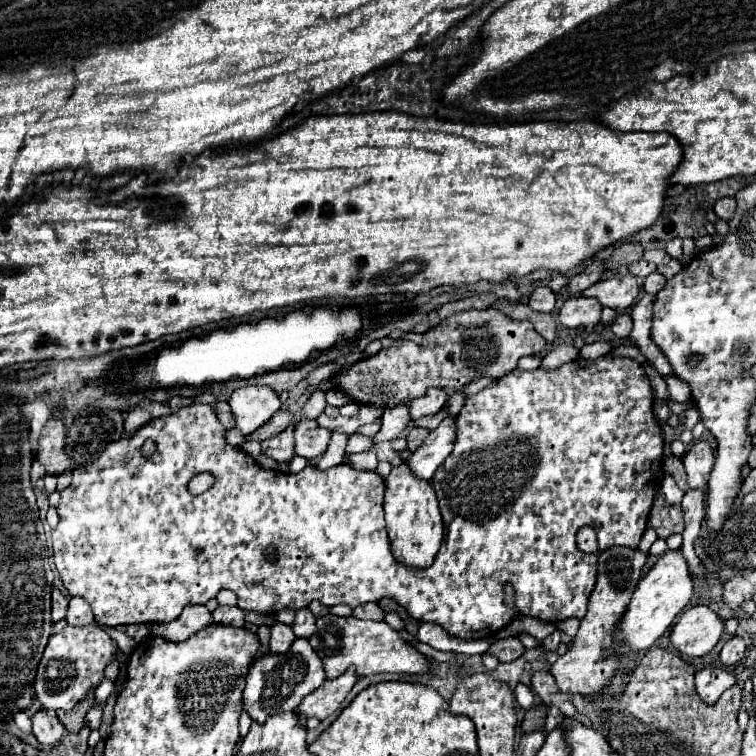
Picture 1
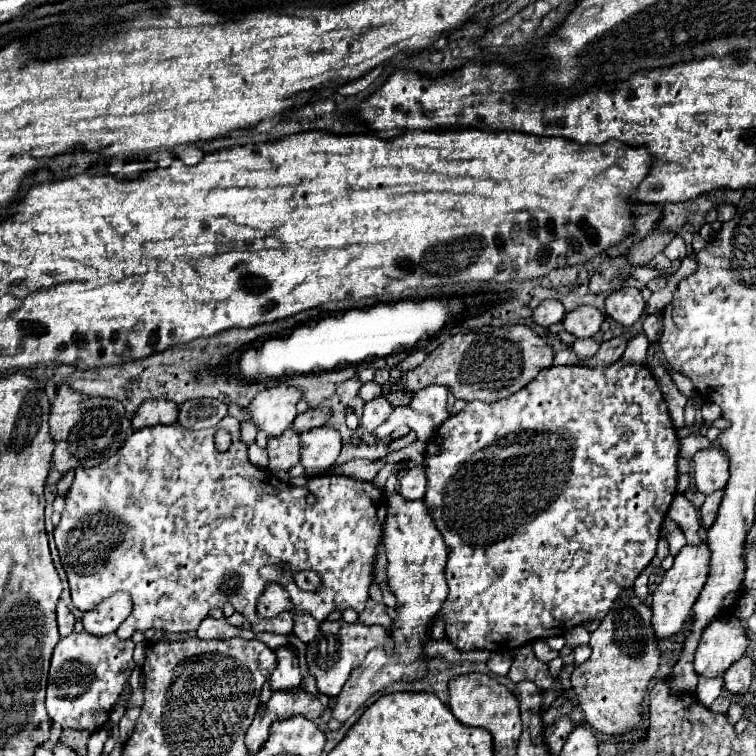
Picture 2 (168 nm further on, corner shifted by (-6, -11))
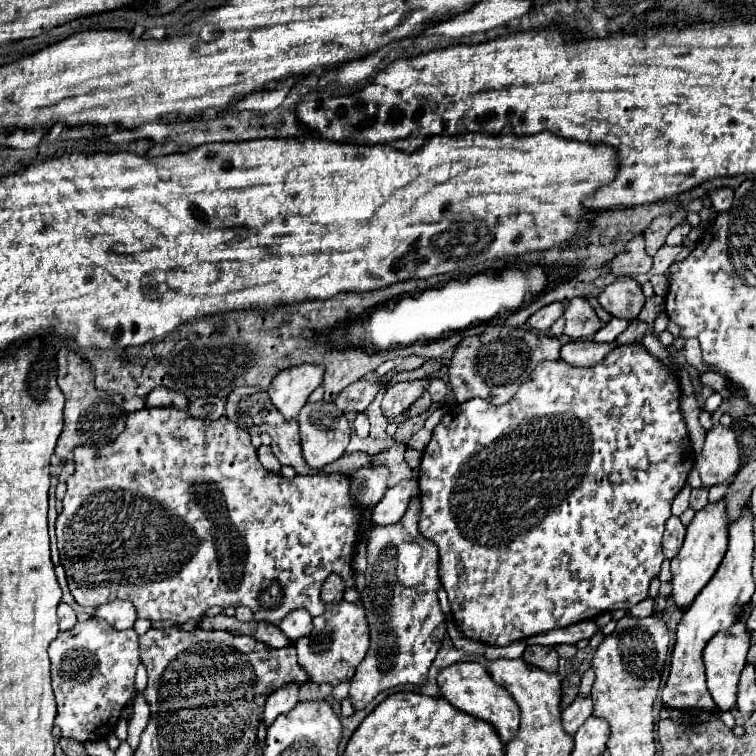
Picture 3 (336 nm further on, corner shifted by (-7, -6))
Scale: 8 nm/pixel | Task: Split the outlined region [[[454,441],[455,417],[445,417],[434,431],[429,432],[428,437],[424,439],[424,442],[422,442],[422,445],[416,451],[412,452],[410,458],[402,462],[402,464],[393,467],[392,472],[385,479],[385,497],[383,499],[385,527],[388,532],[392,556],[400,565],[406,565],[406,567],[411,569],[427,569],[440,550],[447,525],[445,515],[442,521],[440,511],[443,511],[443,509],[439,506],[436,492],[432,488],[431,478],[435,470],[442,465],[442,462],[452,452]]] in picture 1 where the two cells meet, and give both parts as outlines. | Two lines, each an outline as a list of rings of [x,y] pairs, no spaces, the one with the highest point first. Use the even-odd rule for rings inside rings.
[[[445,417],[434,431],[429,432],[422,445],[412,452],[410,458],[405,461],[414,477],[431,481],[435,470],[452,452],[454,441],[455,417]]]
[[[407,463],[392,468],[392,472],[385,479],[385,497],[383,499],[383,510],[385,514],[385,527],[388,532],[392,556],[400,565],[406,565],[411,569],[427,569],[436,558],[442,540],[444,540],[446,521],[445,515],[442,521],[436,492],[432,488],[431,481],[424,481],[414,477]]]

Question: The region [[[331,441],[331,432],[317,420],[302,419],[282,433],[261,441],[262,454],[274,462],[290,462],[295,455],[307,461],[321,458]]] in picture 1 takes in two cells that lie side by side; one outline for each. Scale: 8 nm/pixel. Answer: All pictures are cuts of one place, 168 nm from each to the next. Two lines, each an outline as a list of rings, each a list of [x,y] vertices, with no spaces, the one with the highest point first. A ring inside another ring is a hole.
[[[302,419],[295,424],[295,453],[307,461],[321,458],[331,441],[331,432],[317,420]]]
[[[290,426],[282,433],[261,441],[262,454],[274,462],[290,462],[295,453],[295,426]]]

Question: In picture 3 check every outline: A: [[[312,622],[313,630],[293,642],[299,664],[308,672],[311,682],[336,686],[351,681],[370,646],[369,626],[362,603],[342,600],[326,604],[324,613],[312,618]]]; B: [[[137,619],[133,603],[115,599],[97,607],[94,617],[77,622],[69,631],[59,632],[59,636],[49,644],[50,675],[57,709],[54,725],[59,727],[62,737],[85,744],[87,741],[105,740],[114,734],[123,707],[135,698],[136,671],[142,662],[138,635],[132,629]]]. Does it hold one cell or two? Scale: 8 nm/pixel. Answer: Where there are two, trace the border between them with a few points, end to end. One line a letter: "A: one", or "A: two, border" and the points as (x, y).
A: one
B: two, border (94, 617), (98, 616), (106, 620), (117, 629), (131, 628)

